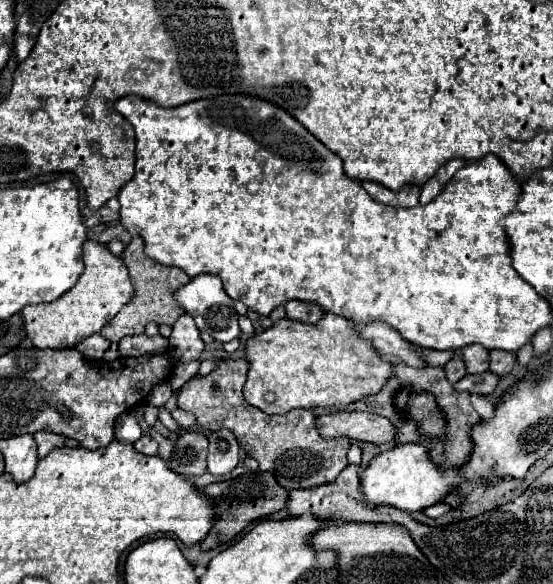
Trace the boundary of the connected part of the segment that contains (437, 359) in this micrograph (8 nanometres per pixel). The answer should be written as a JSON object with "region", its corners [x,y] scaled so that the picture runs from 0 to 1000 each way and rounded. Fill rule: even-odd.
{"region":[[[761,599],[761,603],[769,603],[769,620],[772,620],[772,627],[801,627],[823,603],[816,603],[816,599],[808,599],[808,603],[794,603],[794,599]]]}

